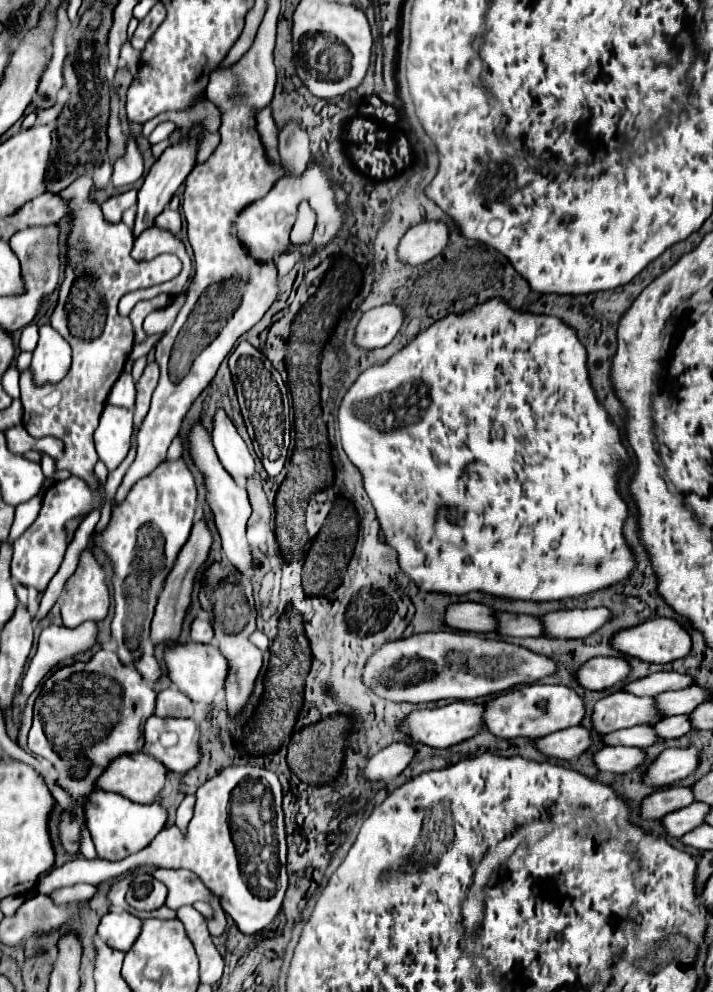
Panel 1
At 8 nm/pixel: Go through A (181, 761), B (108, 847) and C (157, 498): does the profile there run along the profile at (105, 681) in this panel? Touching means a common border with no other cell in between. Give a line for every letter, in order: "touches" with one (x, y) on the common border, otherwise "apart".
A: touches (142, 731)
B: touches (84, 798)
C: touches (123, 662)

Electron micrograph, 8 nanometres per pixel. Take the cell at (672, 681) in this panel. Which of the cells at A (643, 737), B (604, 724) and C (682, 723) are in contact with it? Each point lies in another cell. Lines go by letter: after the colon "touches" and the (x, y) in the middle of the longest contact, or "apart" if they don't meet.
A: apart
B: touches (636, 695)
C: apart

